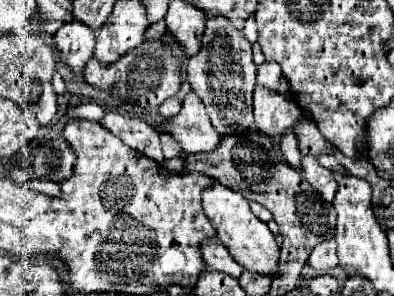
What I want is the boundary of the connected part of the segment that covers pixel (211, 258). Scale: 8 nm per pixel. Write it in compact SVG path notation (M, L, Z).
M216 236L208 238L204 244L200 244L200 252L204 256L206 268L240 278L240 274L242 274L244 268L240 268L240 264L234 262L234 258L230 256L230 252L216 240Z

